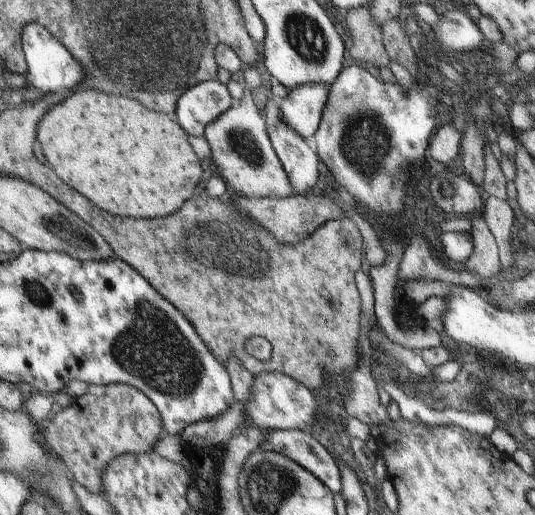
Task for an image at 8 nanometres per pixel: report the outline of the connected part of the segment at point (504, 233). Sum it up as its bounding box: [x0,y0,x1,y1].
[483,195,515,269]

